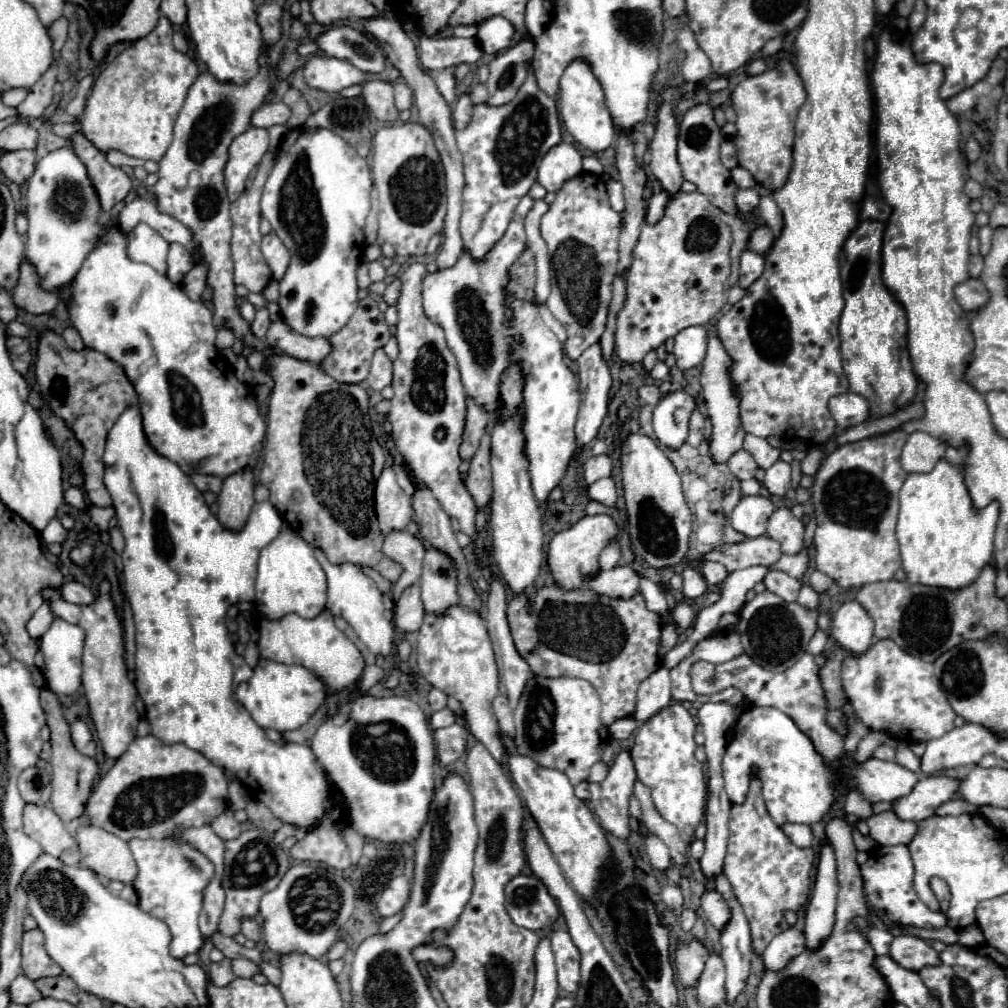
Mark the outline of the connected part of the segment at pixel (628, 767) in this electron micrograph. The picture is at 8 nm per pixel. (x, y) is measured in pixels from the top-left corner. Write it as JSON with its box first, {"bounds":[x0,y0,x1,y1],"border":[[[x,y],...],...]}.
{"bounds":[589,750,637,840],"border":[[[623,750],[611,764],[607,778],[599,784],[589,784],[595,816],[609,834],[621,840],[627,840],[631,836],[629,798],[633,794],[635,780],[637,778],[629,750]]]}

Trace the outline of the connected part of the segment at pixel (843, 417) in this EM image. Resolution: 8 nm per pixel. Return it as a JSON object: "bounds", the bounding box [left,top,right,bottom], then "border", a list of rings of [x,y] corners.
{"bounds":[829,392,869,430],"border":[[[853,392],[833,396],[829,400],[829,412],[841,430],[857,426],[869,418],[869,404],[865,398]]]}

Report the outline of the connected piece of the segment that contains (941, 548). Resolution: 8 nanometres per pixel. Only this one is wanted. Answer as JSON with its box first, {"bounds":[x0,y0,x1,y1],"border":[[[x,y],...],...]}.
{"bounds":[897,460,999,590],"border":[[[947,460],[937,462],[937,466],[927,474],[909,474],[899,492],[899,506],[901,508],[899,508],[899,520],[897,520],[897,540],[901,546],[903,570],[911,584],[959,590],[973,584],[981,574],[981,570],[987,564],[991,564],[999,504],[991,502],[983,510],[973,508],[961,470],[951,466]]]}

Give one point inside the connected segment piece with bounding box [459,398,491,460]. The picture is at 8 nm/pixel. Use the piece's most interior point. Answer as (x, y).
(477, 424)

